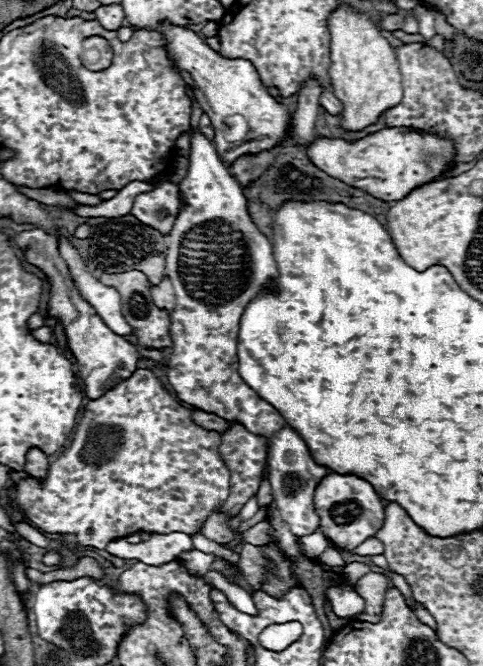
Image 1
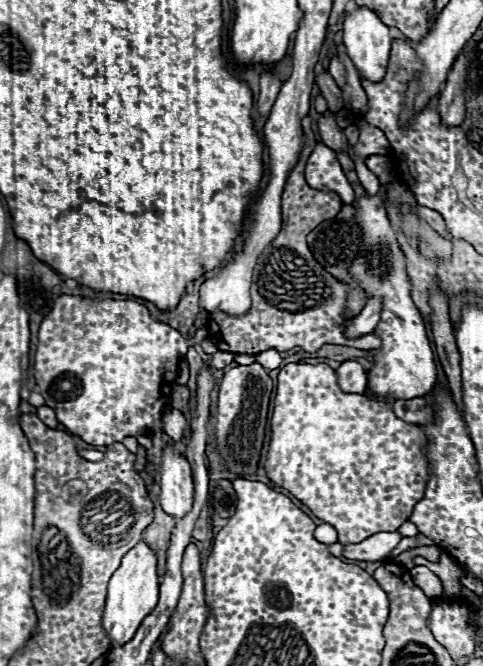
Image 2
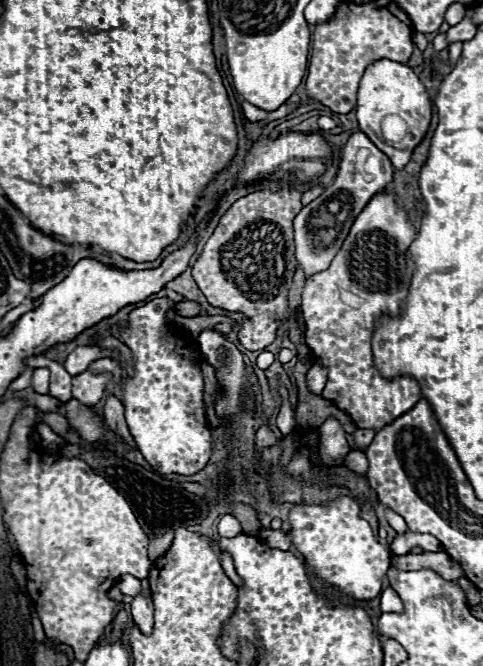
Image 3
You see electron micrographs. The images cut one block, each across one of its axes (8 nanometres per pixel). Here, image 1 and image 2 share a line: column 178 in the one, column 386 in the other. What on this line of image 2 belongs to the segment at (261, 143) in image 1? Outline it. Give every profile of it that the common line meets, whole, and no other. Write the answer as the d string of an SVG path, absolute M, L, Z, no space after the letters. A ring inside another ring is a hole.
M356 8L350 10L348 16L344 18L344 46L346 54L354 62L356 70L360 72L362 78L370 82L380 82L386 76L388 70L388 58L390 58L390 44L392 38L388 34L388 26L380 22L380 18L368 10L368 8Z

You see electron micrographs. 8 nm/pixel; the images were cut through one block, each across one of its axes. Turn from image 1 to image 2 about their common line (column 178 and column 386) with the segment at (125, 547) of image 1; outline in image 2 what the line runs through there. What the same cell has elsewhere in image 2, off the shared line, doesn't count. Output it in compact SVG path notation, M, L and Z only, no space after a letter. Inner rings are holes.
M378 532L376 536L360 542L360 544L344 544L342 548L342 556L350 558L350 560L384 560L394 548L396 544L402 540L402 536L398 532Z

